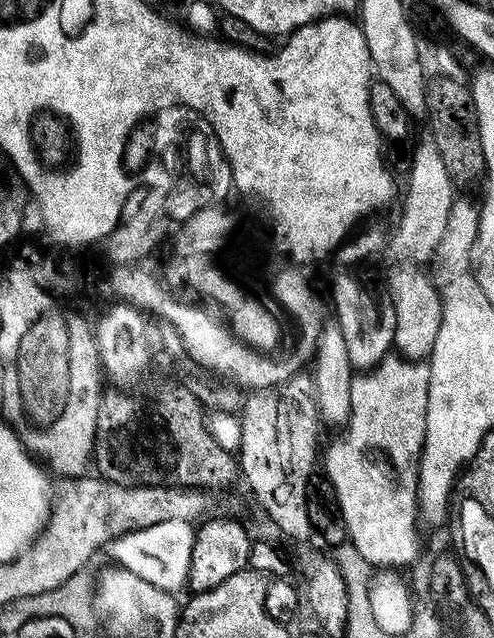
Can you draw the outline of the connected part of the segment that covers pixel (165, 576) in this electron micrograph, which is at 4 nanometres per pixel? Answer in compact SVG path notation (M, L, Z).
M165 521L157 525L147 526L144 529L134 529L116 536L107 543L106 552L111 552L112 559L118 566L142 577L143 581L155 585L172 595L179 594L186 586L189 572L185 569L185 563L190 563L190 549L192 544L185 539L186 522Z

